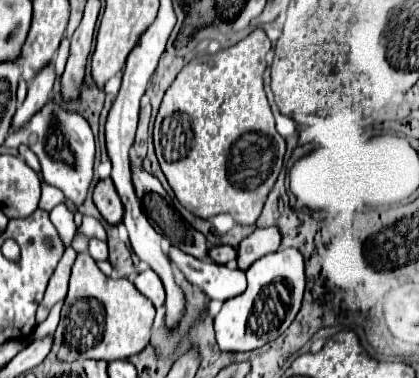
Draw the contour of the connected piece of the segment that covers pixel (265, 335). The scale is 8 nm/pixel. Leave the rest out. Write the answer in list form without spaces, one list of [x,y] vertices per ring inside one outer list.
[[[281,248],[279,252],[271,252],[253,262],[245,274],[247,290],[227,300],[215,316],[215,336],[223,352],[247,352],[261,348],[263,344],[281,336],[301,308],[305,268],[303,254],[297,248]]]

